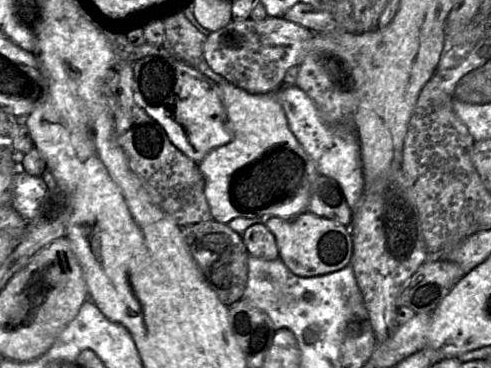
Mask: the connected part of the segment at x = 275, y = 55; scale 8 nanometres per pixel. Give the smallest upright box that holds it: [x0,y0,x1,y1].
[204,16,314,93]

